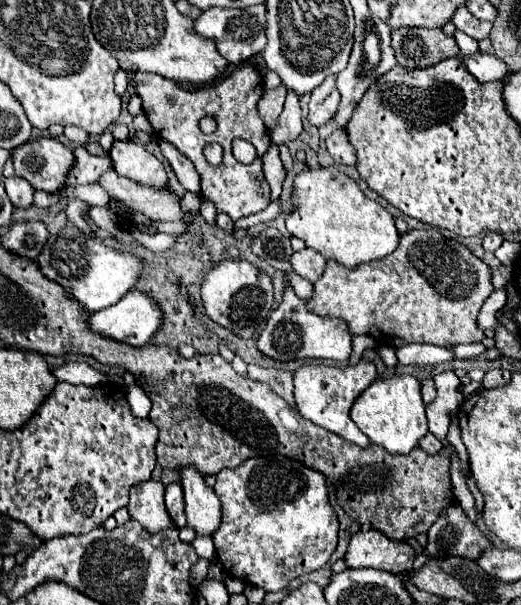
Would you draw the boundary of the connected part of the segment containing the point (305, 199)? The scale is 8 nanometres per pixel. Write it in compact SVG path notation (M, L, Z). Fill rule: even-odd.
M336 166L304 170L294 180L294 210L286 218L292 236L302 238L308 248L320 252L326 260L336 260L346 268L356 268L388 256L398 248L400 234L394 218L378 202L366 198L358 184Z

